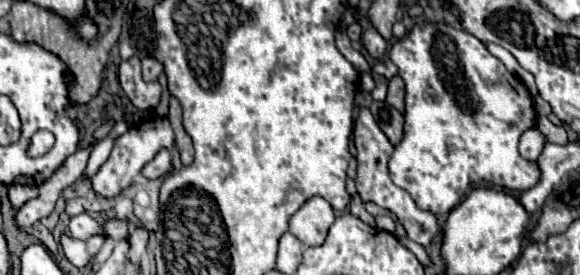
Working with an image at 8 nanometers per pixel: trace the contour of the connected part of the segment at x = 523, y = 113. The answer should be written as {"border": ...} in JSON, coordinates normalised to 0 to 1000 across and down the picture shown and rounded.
{"border":[[[721,87],[703,131],[676,160],[669,204],[686,240],[686,276],[700,305],[697,502],[669,582],[672,647],[710,713],[724,764],[752,785],[772,778],[821,669],[903,698],[931,662],[928,596],[900,575],[893,553],[900,480],[924,444],[917,356],[893,284],[876,269],[872,240],[821,131],[772,95]]]}

